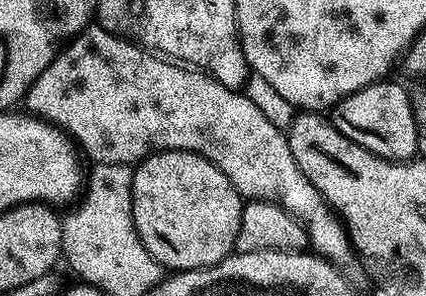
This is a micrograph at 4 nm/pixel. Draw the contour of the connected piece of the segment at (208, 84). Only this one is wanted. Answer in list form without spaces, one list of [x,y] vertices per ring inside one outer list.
[[[91,24],[58,51],[52,64],[40,72],[24,96],[25,109],[61,126],[80,147],[81,153],[87,159],[91,158],[91,163],[137,164],[159,150],[191,150],[193,154],[203,154],[224,172],[224,176],[228,176],[243,199],[277,202],[303,223],[313,253],[335,264],[342,264],[352,254],[347,227],[321,192],[310,183],[308,176],[300,172],[283,127],[267,120],[245,92],[224,88],[224,84],[210,77],[209,73],[167,60],[125,37],[109,34],[102,26]]]

